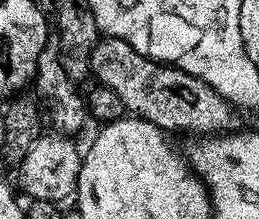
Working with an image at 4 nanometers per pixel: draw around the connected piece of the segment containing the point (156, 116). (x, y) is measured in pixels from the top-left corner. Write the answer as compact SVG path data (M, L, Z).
M116 36L97 39L92 47L90 72L97 85L108 87L121 99L125 113L139 116L163 128L165 133L227 134L241 127L241 113L206 82L194 78L194 74L186 74L181 68L138 54L134 46Z

